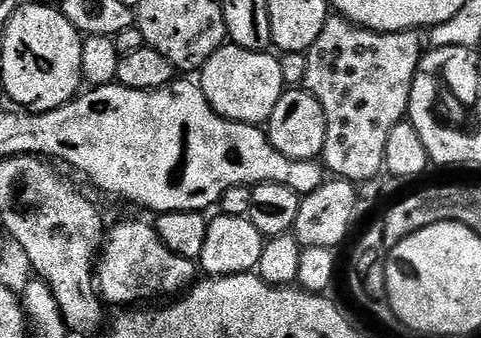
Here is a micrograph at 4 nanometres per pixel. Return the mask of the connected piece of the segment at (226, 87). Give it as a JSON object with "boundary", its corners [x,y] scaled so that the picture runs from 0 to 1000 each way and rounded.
{"boundary":[[[466,130],[451,154],[443,154],[443,166],[435,166],[435,178],[424,189],[410,240],[439,317],[478,361],[553,364],[555,346],[568,331],[568,320],[576,320],[576,296],[584,296],[593,263],[584,237],[584,189],[570,157],[511,148],[486,130]]]}

